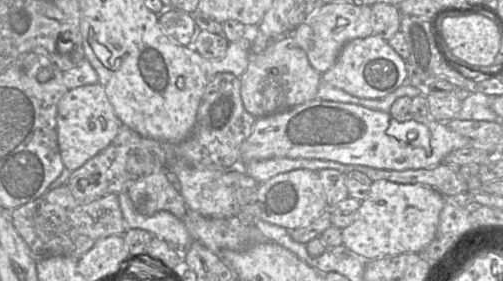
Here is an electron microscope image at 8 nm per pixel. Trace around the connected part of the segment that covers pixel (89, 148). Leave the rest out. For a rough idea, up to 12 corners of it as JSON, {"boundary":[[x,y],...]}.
{"boundary":[[99,83],[58,103],[60,155],[70,171],[123,125]]}

